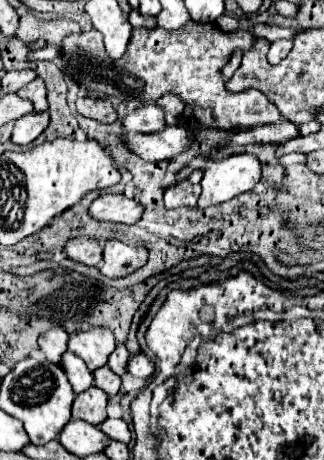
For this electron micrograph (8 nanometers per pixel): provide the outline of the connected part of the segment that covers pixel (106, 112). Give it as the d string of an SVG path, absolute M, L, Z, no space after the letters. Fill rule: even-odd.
M78 98L76 100L76 110L86 116L86 118L94 118L98 122L116 122L118 120L118 112L112 108L112 102L108 98Z

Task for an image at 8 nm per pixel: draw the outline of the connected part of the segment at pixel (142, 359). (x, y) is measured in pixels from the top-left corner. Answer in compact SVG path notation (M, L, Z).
M134 354L130 356L130 362L128 362L128 368L126 368L128 374L132 374L134 378L142 378L142 380L148 380L152 374L154 374L154 364L152 360L146 356L146 354Z

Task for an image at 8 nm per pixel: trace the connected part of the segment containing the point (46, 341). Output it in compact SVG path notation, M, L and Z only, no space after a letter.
M52 328L38 338L38 346L44 352L46 360L54 364L60 364L60 358L66 352L66 344L68 344L68 334L64 328Z

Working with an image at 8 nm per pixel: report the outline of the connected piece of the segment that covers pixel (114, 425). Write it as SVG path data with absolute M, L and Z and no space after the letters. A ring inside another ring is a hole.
M106 418L100 424L100 430L106 432L112 440L120 440L124 444L130 442L130 430L128 430L128 426L126 426L126 422L122 418Z

